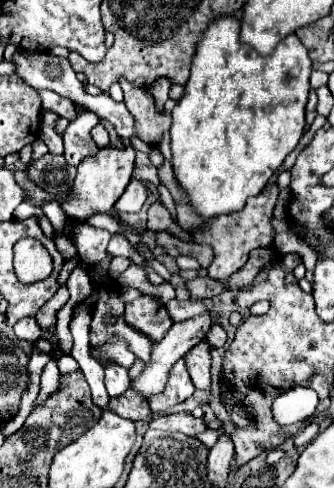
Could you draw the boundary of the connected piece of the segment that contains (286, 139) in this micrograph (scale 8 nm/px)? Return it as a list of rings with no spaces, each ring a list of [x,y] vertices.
[[[230,16],[216,18],[204,32],[202,42],[196,48],[190,80],[184,86],[184,96],[172,110],[170,146],[172,168],[180,190],[186,194],[190,208],[204,220],[232,214],[246,206],[250,196],[258,196],[268,184],[270,176],[278,170],[284,158],[298,146],[306,122],[304,106],[310,92],[312,62],[300,40],[290,34],[278,48],[262,56],[248,44],[240,44],[240,20]]]

